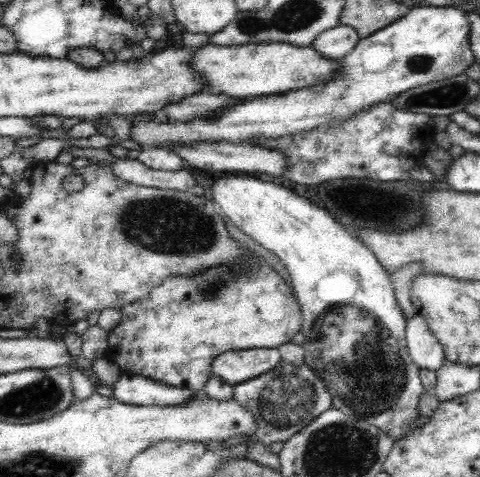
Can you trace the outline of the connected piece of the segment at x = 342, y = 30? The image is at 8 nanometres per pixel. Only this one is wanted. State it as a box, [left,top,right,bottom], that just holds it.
[311,23,358,60]

